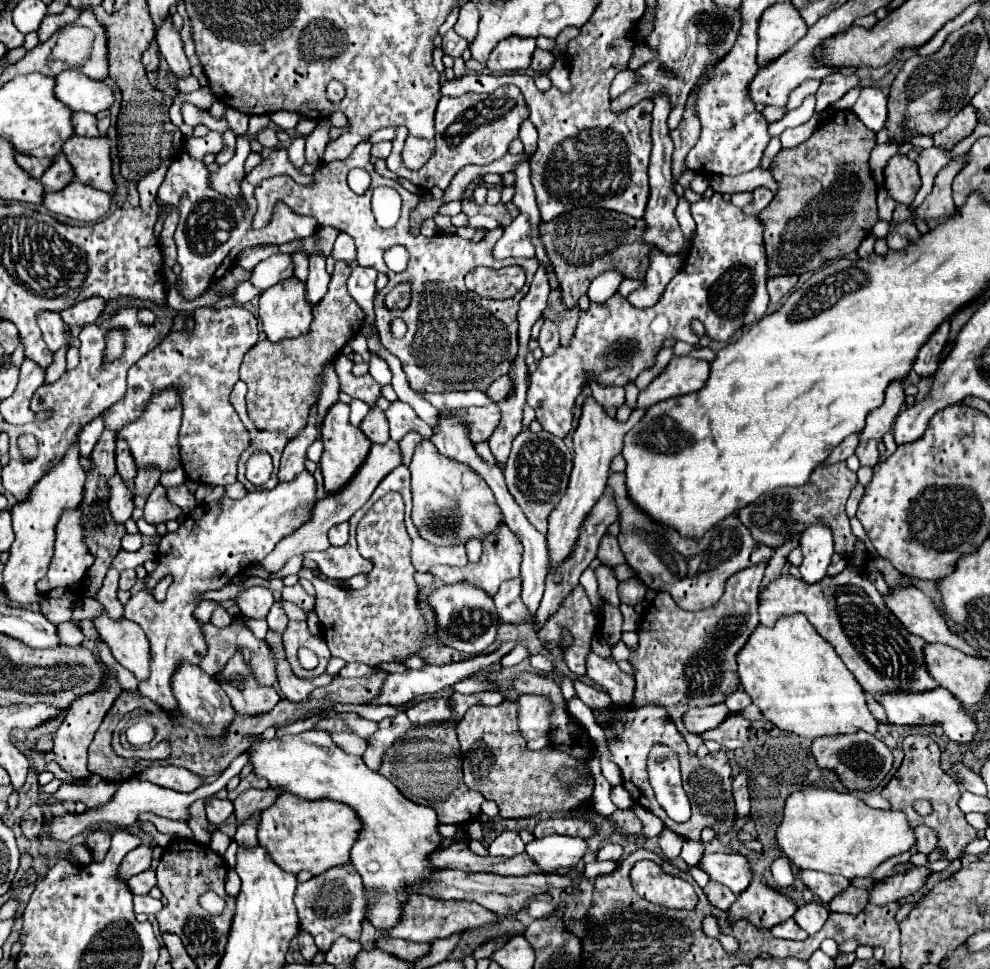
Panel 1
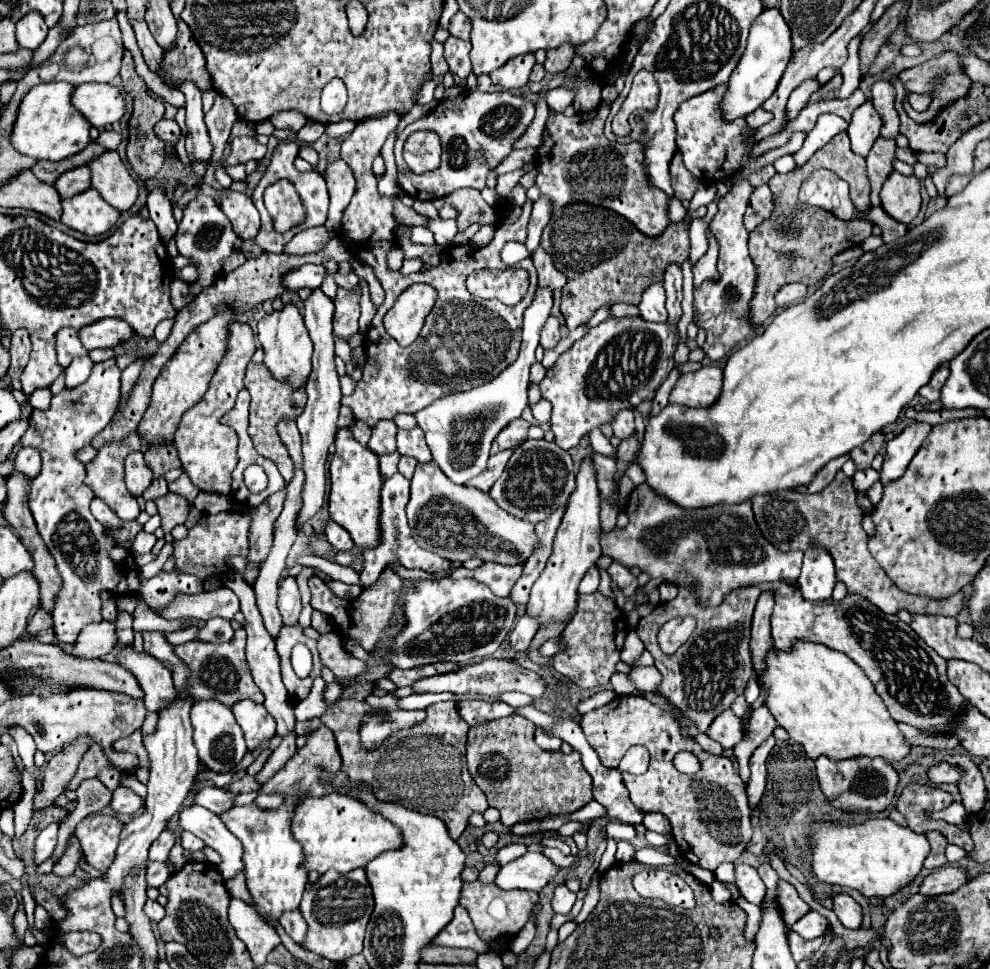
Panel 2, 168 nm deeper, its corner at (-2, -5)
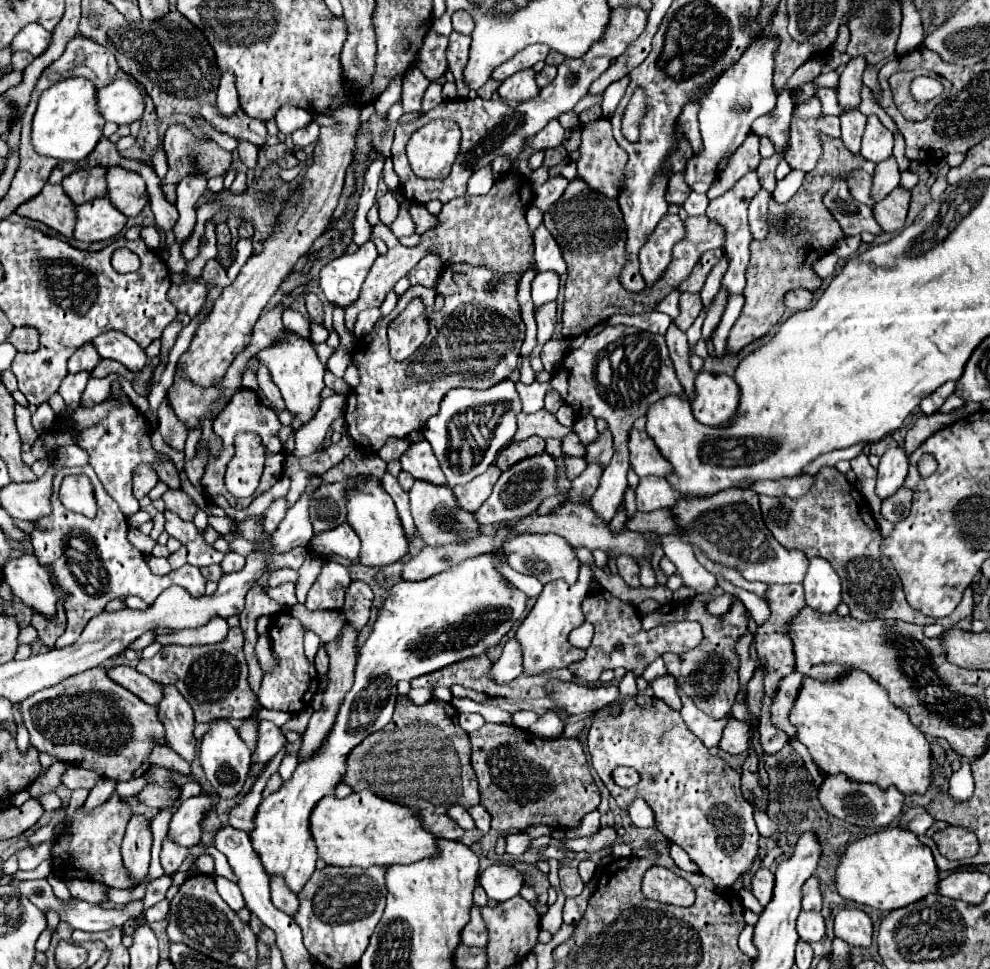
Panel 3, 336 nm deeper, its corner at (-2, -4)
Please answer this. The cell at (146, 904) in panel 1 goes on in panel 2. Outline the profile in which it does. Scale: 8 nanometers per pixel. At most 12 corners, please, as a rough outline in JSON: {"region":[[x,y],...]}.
{"region":[[146,901],[144,913],[152,921],[164,917],[164,907],[158,901]]}

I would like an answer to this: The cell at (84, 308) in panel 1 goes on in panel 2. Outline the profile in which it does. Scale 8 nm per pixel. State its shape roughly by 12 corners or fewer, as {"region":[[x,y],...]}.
{"region":[[104,317],[78,329],[86,349],[114,347],[132,337],[124,319]]}

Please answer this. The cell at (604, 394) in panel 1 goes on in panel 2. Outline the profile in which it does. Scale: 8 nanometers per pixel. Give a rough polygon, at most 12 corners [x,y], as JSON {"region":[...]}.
{"region":[[622,409],[612,419],[618,439],[634,433],[632,409]]}

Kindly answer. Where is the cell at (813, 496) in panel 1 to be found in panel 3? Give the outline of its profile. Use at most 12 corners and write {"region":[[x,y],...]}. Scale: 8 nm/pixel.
{"region":[[836,468],[800,498],[760,496],[784,548],[820,556],[852,618],[952,628],[908,606],[866,498]]}

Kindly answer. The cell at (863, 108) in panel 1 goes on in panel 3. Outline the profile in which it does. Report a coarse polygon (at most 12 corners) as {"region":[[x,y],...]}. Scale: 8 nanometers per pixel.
{"region":[[868,116],[862,158],[880,164],[892,156],[892,132]]}

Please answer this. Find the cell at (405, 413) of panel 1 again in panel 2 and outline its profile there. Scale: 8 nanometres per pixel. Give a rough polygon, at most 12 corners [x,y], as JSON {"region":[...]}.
{"region":[[420,427],[398,429],[398,453],[432,461]]}

